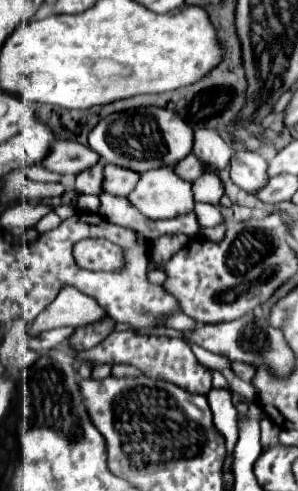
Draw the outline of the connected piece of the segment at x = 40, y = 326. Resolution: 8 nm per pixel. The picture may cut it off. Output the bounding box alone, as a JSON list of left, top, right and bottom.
[28,286,106,336]

